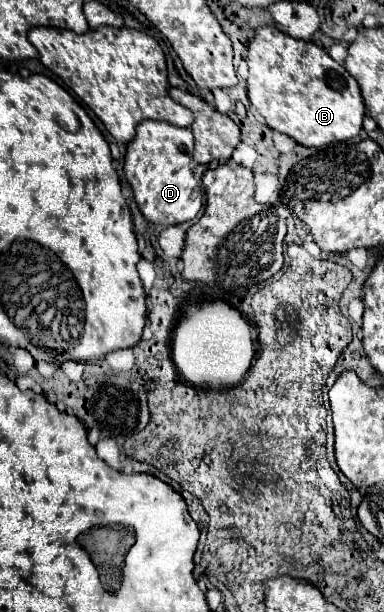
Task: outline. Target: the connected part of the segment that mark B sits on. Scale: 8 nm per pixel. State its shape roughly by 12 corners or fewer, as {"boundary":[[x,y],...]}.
{"boundary":[[275,26],[249,44],[267,126],[321,148],[355,138],[357,80]]}

